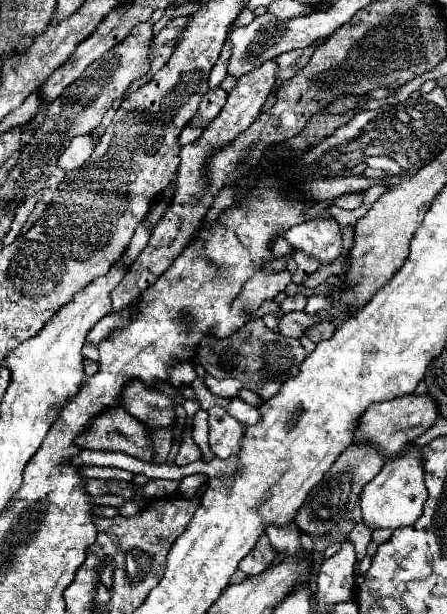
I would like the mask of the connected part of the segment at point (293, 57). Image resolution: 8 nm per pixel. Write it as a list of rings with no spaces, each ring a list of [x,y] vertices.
[[[319,38],[319,40],[315,40],[315,44],[309,46],[309,48],[285,52],[285,54],[281,54],[281,56],[275,58],[275,62],[277,62],[277,66],[279,66],[279,70],[277,70],[277,74],[275,74],[275,86],[273,86],[271,94],[267,96],[267,102],[263,104],[261,112],[263,112],[263,110],[269,110],[269,108],[275,104],[275,100],[277,100],[277,90],[281,88],[281,84],[287,82],[287,80],[291,80],[301,68],[305,68],[307,62],[309,62],[311,56],[313,56],[313,50],[315,50],[319,44],[323,44],[323,42],[325,42],[325,40]]]

